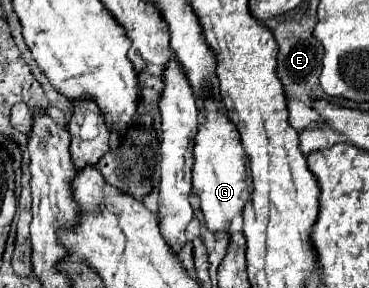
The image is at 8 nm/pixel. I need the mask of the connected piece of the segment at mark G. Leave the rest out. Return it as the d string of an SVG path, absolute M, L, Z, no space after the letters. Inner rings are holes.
M205 97L201 105L203 121L199 123L199 131L195 135L193 145L193 191L201 199L201 211L205 215L209 231L229 231L235 215L243 211L245 201L251 197L251 185L247 181L249 165L245 159L245 151L239 141L239 131L235 123L223 113L221 97Z

